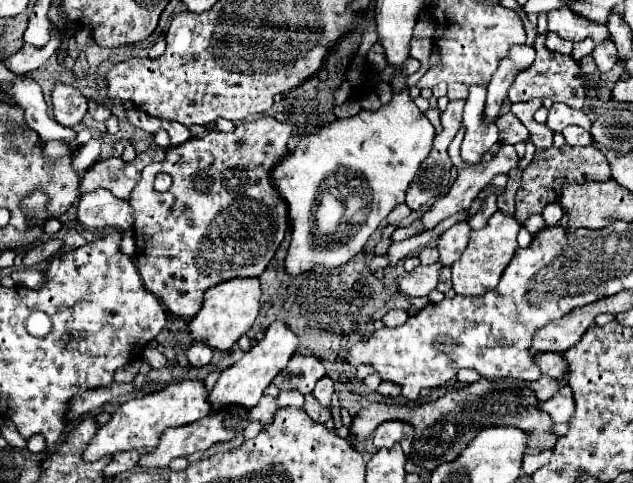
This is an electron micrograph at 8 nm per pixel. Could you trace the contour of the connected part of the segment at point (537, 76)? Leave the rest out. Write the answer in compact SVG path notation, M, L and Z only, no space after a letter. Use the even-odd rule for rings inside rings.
M545 34L535 38L535 50L537 58L531 68L517 74L517 78L511 84L511 102L529 102L533 98L551 98L553 102L563 102L571 108L583 108L585 102L585 88L581 78L579 62L575 62L571 56L563 56L557 52L551 52L545 48Z

